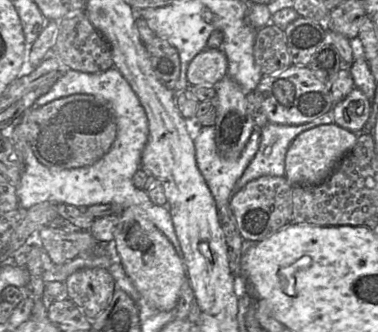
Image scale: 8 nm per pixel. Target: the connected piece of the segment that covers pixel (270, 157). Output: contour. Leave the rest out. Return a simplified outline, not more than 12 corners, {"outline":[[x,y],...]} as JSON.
{"outline":[[332,108],[301,125],[268,123],[232,195],[261,176],[285,176],[285,157],[303,131],[334,123]]}

